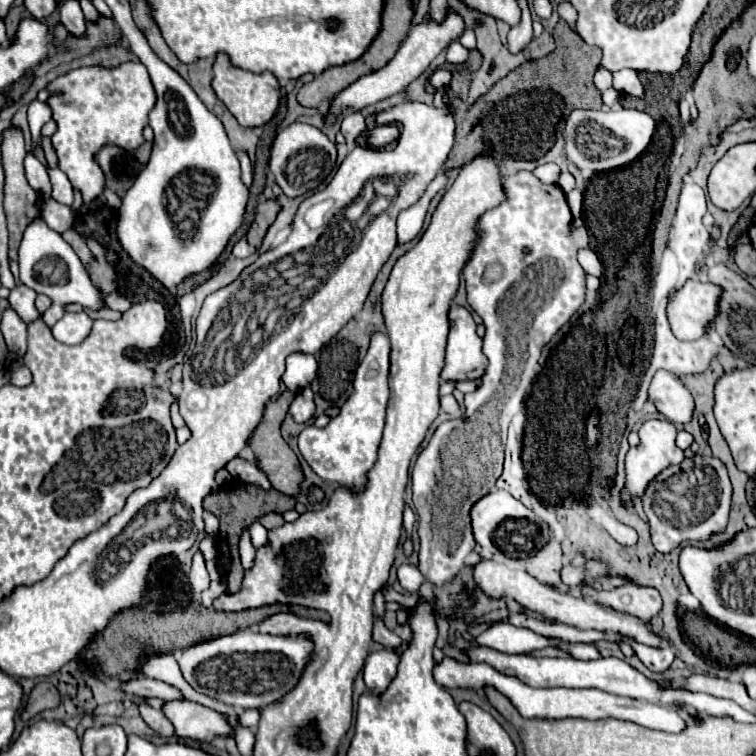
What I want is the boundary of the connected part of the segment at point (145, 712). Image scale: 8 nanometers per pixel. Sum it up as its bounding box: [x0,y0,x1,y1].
[139,704,173,738]

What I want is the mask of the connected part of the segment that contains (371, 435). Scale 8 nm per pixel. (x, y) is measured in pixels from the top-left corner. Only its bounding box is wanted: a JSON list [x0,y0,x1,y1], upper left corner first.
[299,332,391,492]

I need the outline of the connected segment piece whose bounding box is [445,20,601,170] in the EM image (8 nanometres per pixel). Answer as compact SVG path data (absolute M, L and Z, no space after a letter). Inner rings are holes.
M559 20L555 30L555 50L539 60L527 60L475 104L459 104L455 108L455 144L445 162L445 170L461 166L477 154L489 154L497 160L521 158L533 160L543 156L555 142L557 124L569 110L601 108L601 92L593 84L593 74L601 62L601 50L591 48L581 40L565 20Z

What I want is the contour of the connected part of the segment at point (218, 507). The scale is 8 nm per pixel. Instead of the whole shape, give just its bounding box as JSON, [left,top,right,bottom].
[203,480,267,592]

